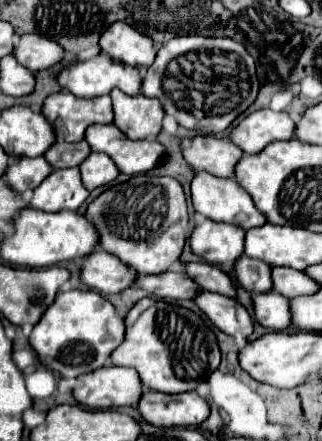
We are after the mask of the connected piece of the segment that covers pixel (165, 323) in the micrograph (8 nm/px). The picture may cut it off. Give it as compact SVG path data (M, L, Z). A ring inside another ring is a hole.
M154 298L138 300L124 318L124 342L110 354L114 366L134 368L144 390L166 394L188 392L198 386L220 364L220 350L210 324L196 312Z

